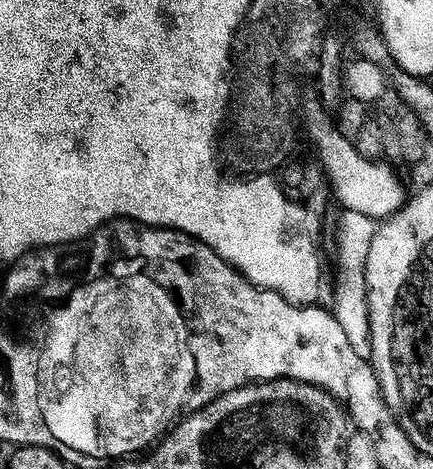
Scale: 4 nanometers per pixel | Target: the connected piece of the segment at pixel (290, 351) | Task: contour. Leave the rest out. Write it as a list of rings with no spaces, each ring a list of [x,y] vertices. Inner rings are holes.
[[[130,223],[127,228],[127,248],[131,250],[127,275],[132,280],[143,278],[143,280],[155,284],[169,300],[175,302],[173,308],[175,308],[175,312],[181,318],[181,324],[183,324],[183,330],[185,330],[187,348],[189,348],[189,354],[191,354],[191,360],[193,360],[193,380],[191,380],[187,392],[185,392],[185,396],[183,396],[177,412],[171,418],[171,425],[173,427],[176,427],[185,417],[191,416],[201,409],[205,409],[211,402],[215,402],[223,394],[234,392],[236,388],[246,388],[249,384],[256,384],[266,380],[298,380],[304,384],[314,384],[315,387],[322,388],[325,391],[332,389],[333,371],[337,368],[337,359],[341,356],[341,348],[343,352],[341,327],[337,319],[333,317],[332,311],[325,309],[324,312],[321,306],[298,306],[290,302],[290,300],[284,300],[277,292],[272,292],[266,288],[256,288],[246,276],[242,276],[236,268],[232,268],[213,248],[207,246],[201,240],[195,239],[194,236],[188,236],[186,232],[168,232],[164,228],[145,228],[143,230],[142,225]]]

